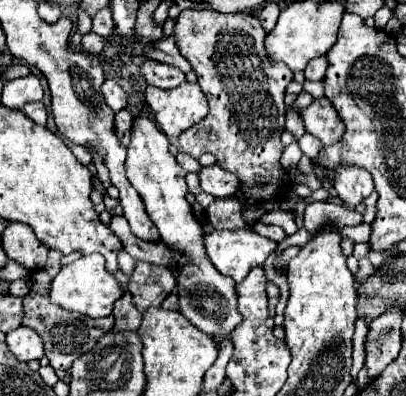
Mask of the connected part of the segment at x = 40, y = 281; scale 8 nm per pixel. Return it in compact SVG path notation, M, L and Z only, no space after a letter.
M35 271L31 275L31 291L29 295L23 299L23 325L25 327L33 327L41 339L45 341L45 355L49 357L49 365L53 369L71 369L73 361L79 355L85 355L87 351L91 351L95 347L95 343L107 333L111 331L111 327L115 325L115 317L99 317L99 319L91 319L87 315L81 313L73 313L73 311L65 311L57 305L53 305L49 301L49 297L41 291L49 291L49 277L45 271Z

